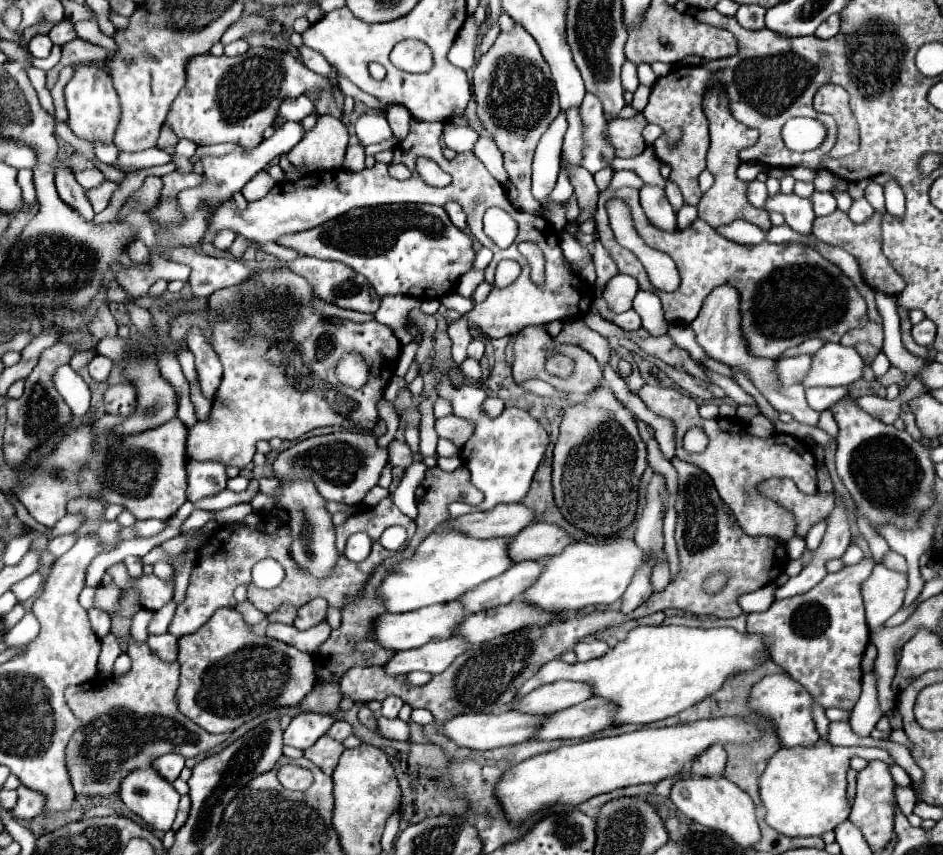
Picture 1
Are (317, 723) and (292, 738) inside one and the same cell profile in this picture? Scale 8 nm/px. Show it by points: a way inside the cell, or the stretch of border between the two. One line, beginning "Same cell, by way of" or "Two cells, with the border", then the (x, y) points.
Same cell, by way of (313, 733)

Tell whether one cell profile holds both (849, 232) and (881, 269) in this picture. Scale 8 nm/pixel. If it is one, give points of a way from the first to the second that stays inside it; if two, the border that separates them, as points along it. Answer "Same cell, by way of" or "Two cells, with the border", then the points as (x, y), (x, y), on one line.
Same cell, by way of (874, 261), (877, 271)

